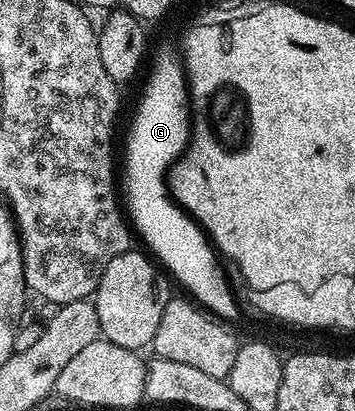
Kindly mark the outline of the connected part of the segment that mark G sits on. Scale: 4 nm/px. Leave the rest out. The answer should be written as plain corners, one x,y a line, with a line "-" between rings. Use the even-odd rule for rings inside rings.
162,44
154,52
154,66
130,124
130,137
126,140
124,204
133,227
136,232
138,227
139,234
146,239
145,247
157,257
161,267
167,273
170,271
169,275
175,281
178,279
203,309
209,310
223,322
231,322
230,320
238,316
238,304
230,293
230,284
226,281
221,266
218,265
219,257
206,233
175,203
168,191
170,167
182,155
189,139
185,65
182,64
179,49
175,45
172,47

